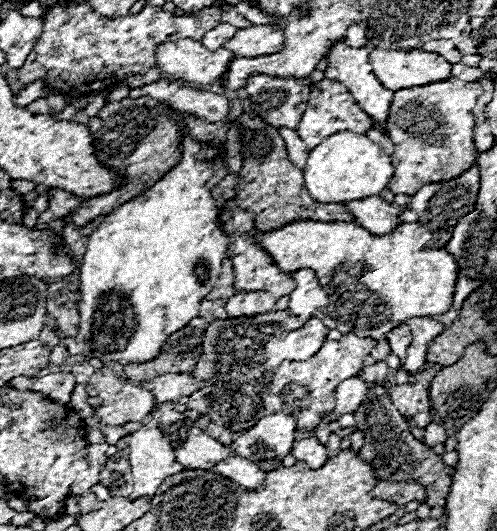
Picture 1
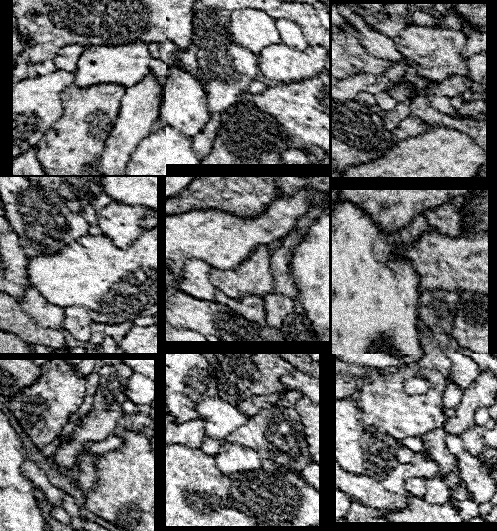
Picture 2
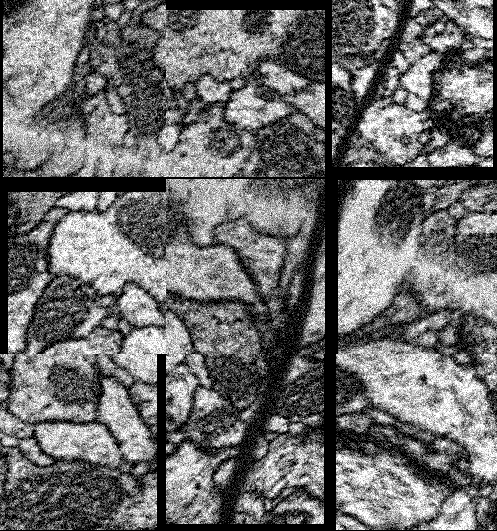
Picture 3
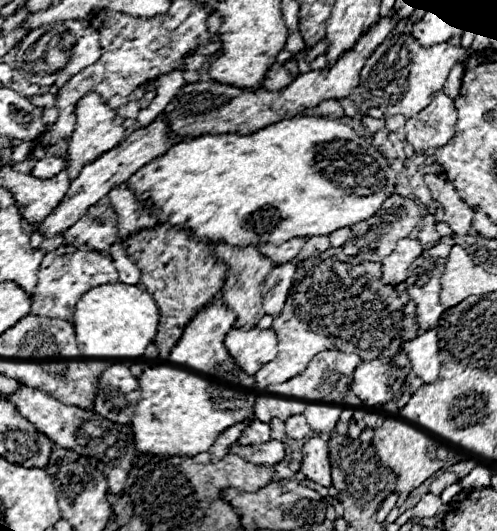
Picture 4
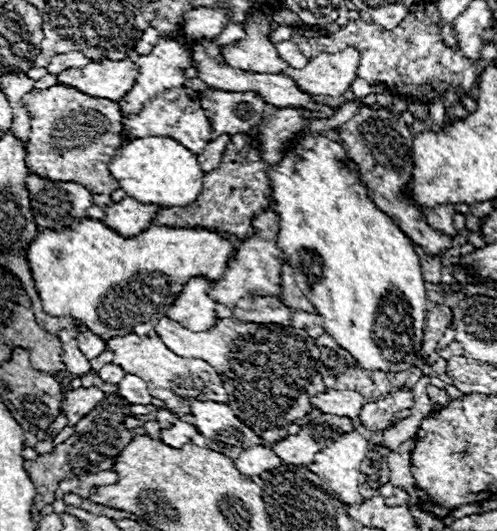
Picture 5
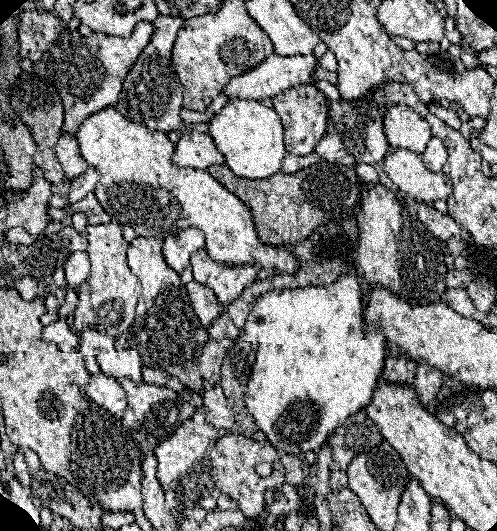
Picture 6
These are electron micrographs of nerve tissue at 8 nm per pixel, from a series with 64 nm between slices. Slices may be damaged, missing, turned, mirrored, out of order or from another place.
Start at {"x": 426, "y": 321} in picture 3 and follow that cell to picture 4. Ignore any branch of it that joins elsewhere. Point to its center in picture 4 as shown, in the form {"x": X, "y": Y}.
{"x": 276, "y": 77}

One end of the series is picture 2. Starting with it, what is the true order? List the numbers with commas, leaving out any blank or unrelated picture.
2, 6, 3, 1, 5, 4

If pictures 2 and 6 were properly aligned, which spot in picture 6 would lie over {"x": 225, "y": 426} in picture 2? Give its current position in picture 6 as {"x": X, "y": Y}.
{"x": 123, "y": 366}

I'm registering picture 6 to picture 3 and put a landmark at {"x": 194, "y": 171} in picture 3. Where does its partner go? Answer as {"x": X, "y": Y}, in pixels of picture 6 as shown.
{"x": 118, "y": 271}

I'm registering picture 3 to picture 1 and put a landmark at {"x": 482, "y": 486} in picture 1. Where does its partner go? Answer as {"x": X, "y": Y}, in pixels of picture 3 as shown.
{"x": 51, "y": 29}

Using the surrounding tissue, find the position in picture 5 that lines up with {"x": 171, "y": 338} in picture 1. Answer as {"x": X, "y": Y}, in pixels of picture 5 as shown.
{"x": 344, "y": 355}

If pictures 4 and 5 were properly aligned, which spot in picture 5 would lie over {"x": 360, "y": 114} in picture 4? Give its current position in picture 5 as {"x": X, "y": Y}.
{"x": 443, "y": 309}

